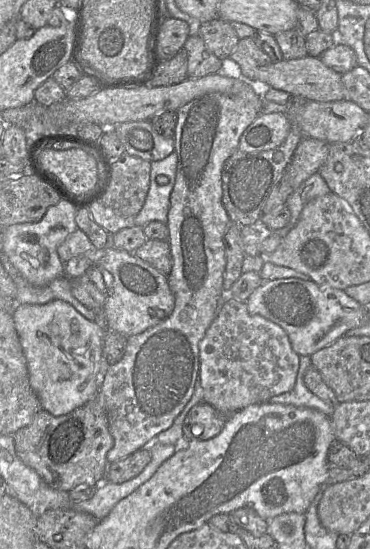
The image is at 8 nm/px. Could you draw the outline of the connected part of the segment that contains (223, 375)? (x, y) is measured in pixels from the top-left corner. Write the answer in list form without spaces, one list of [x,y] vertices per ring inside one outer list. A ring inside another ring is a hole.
[[[228,295],[200,341],[199,358],[199,380],[204,392],[204,401],[227,415],[292,391],[300,363],[300,356],[293,350],[287,333],[279,325],[262,316],[251,314],[246,302],[238,301]]]

